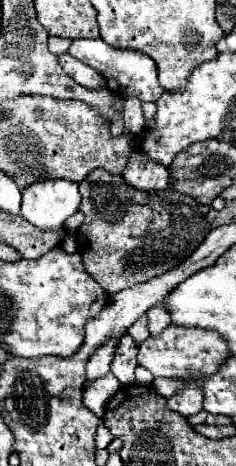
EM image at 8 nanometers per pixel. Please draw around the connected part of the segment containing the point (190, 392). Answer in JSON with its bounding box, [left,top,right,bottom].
[167,385,205,417]

